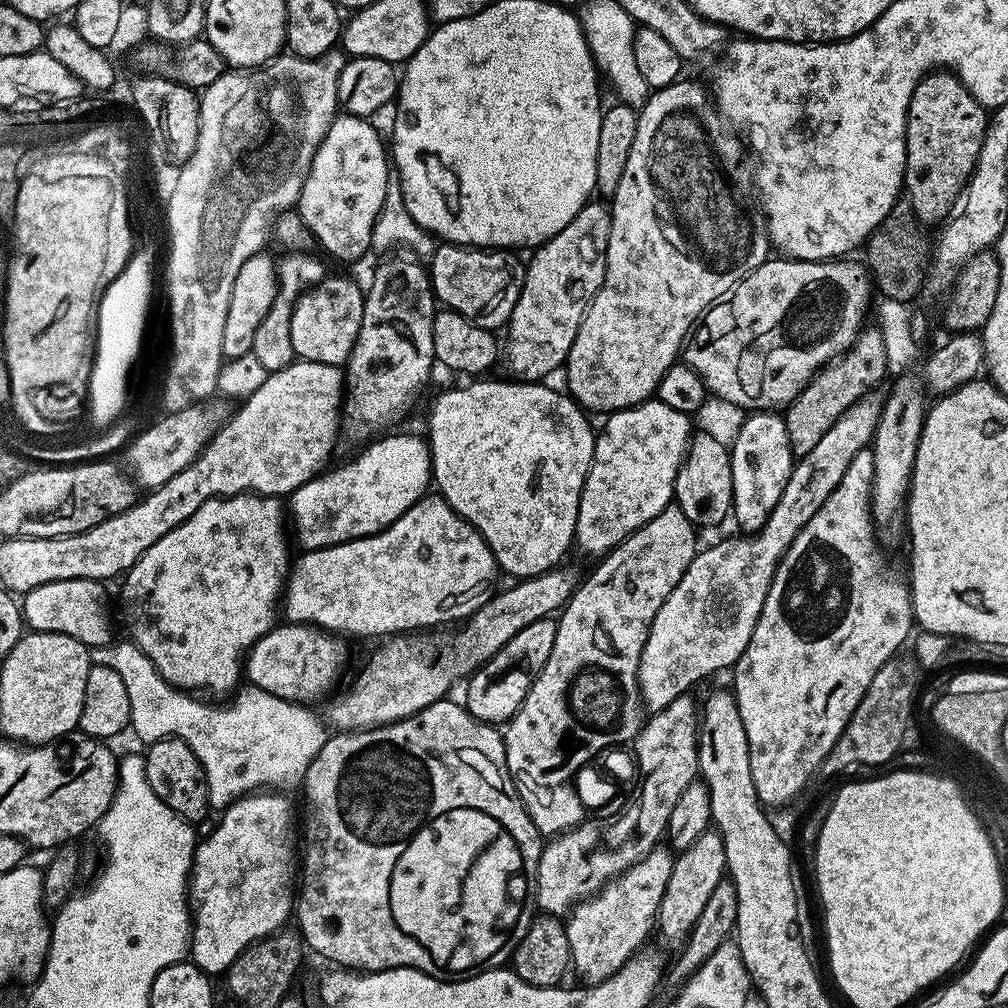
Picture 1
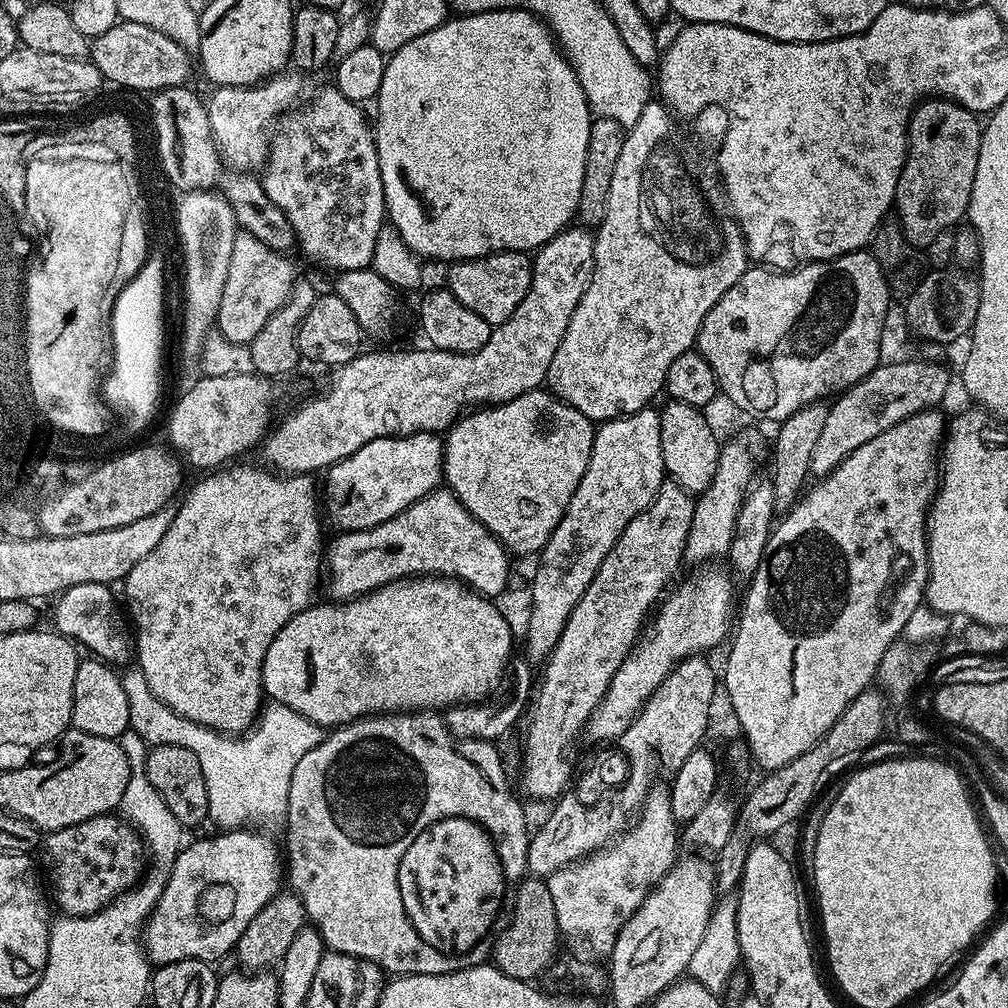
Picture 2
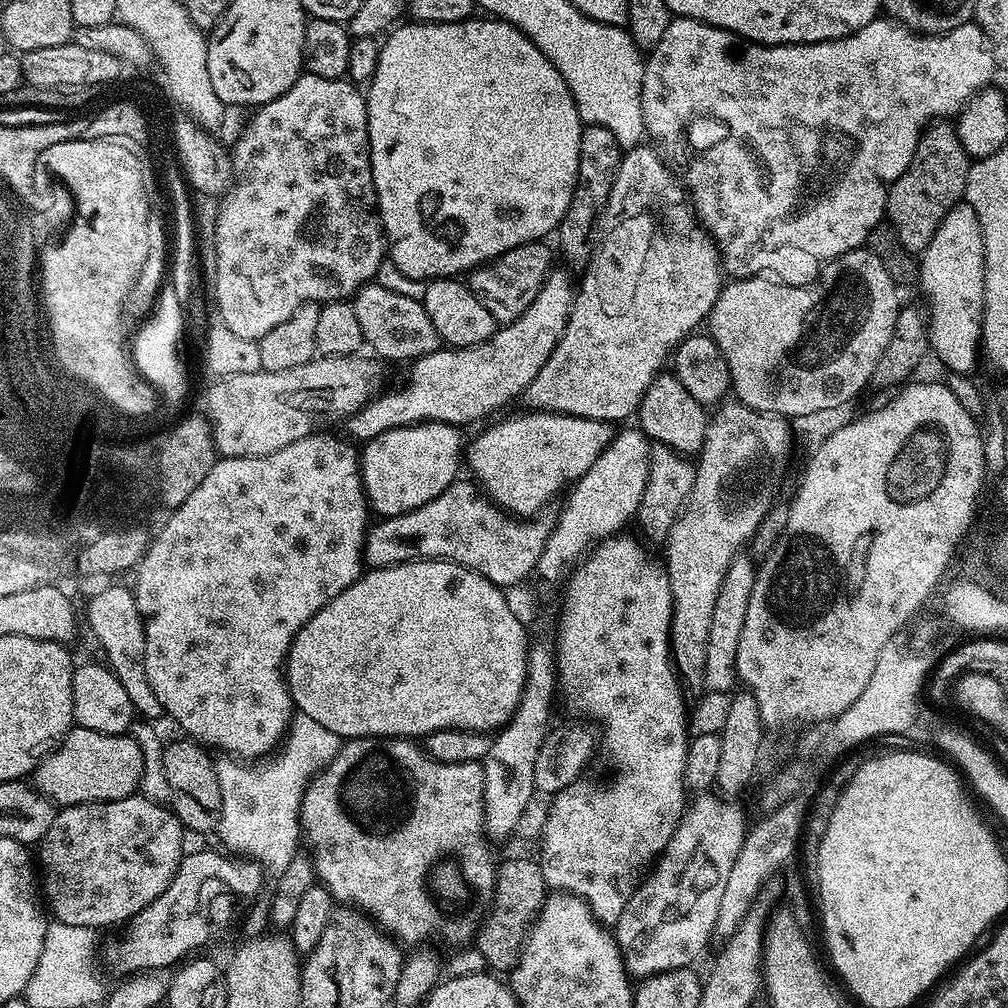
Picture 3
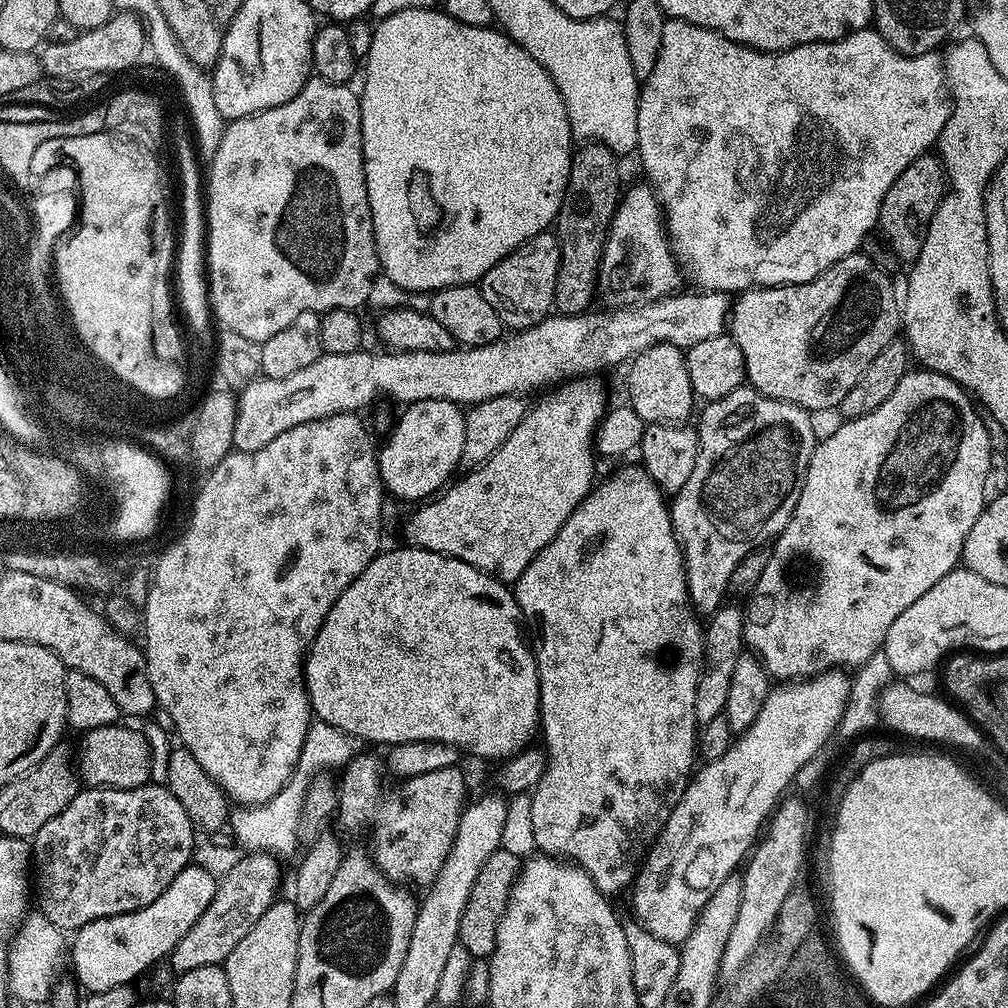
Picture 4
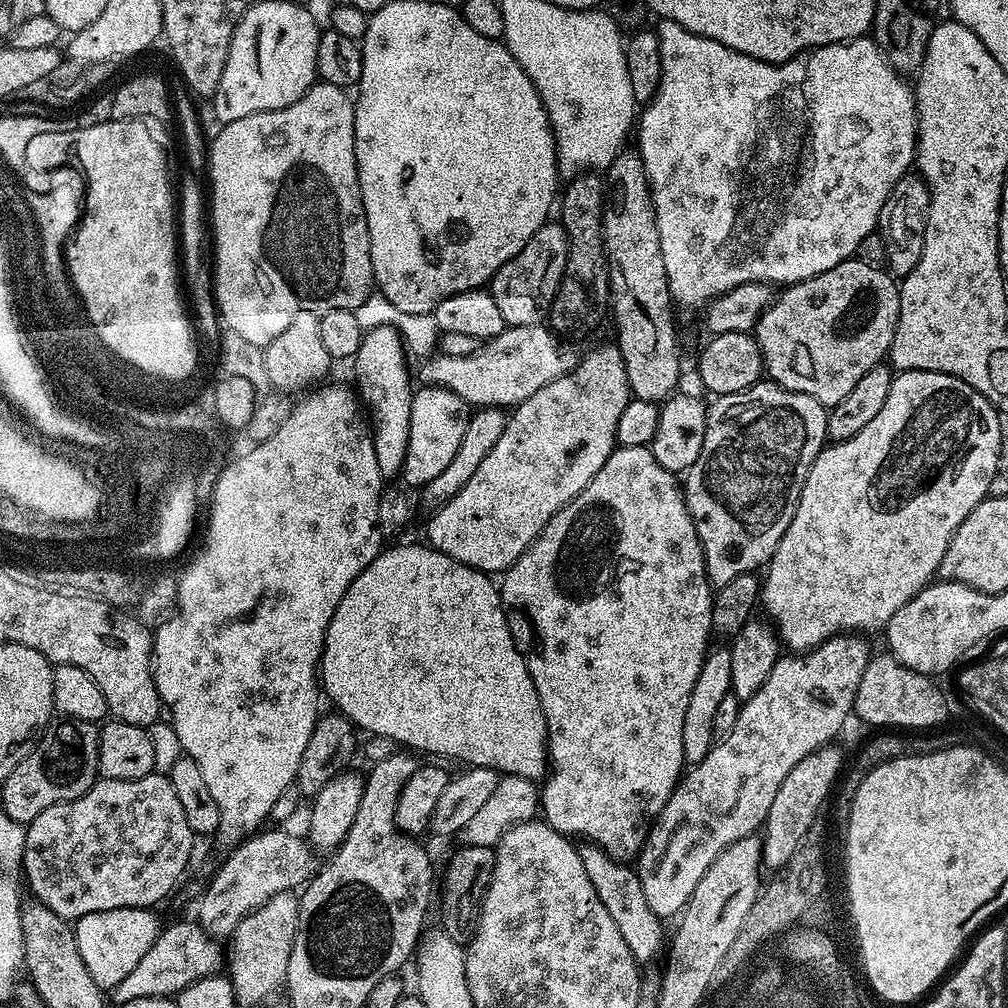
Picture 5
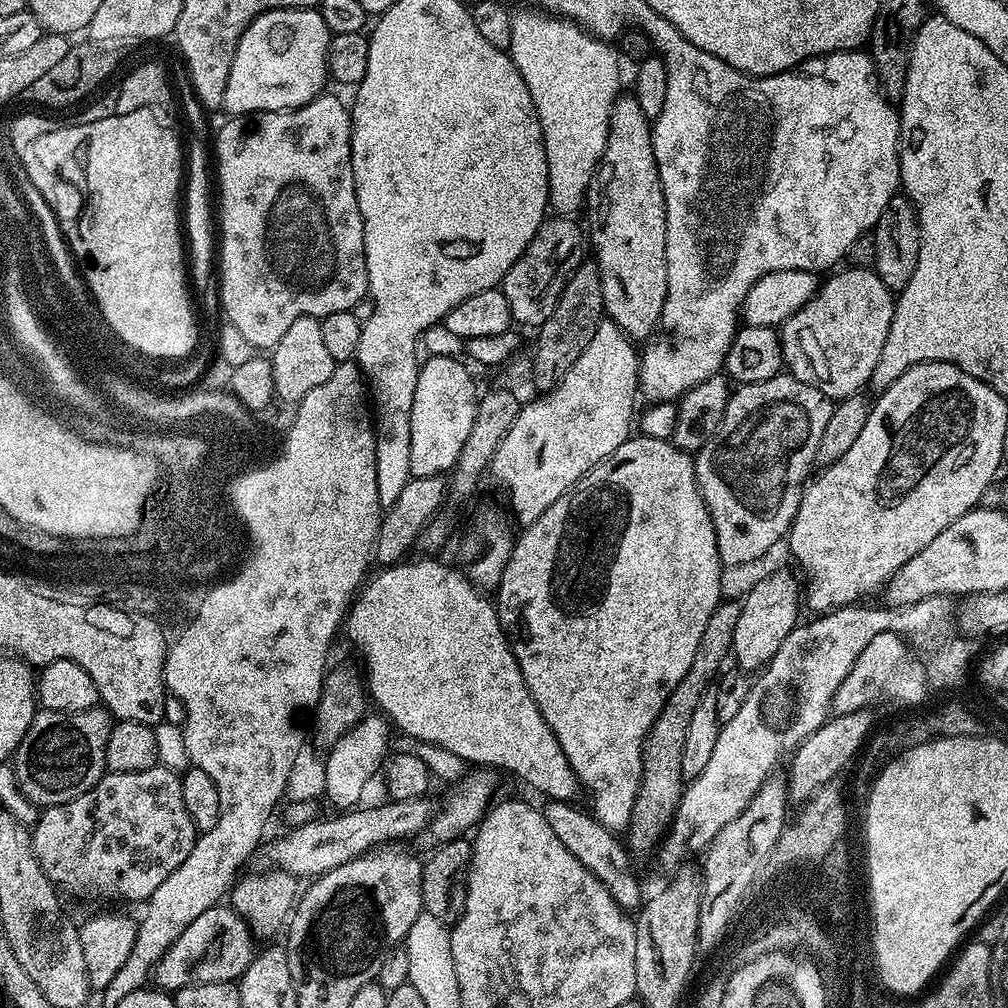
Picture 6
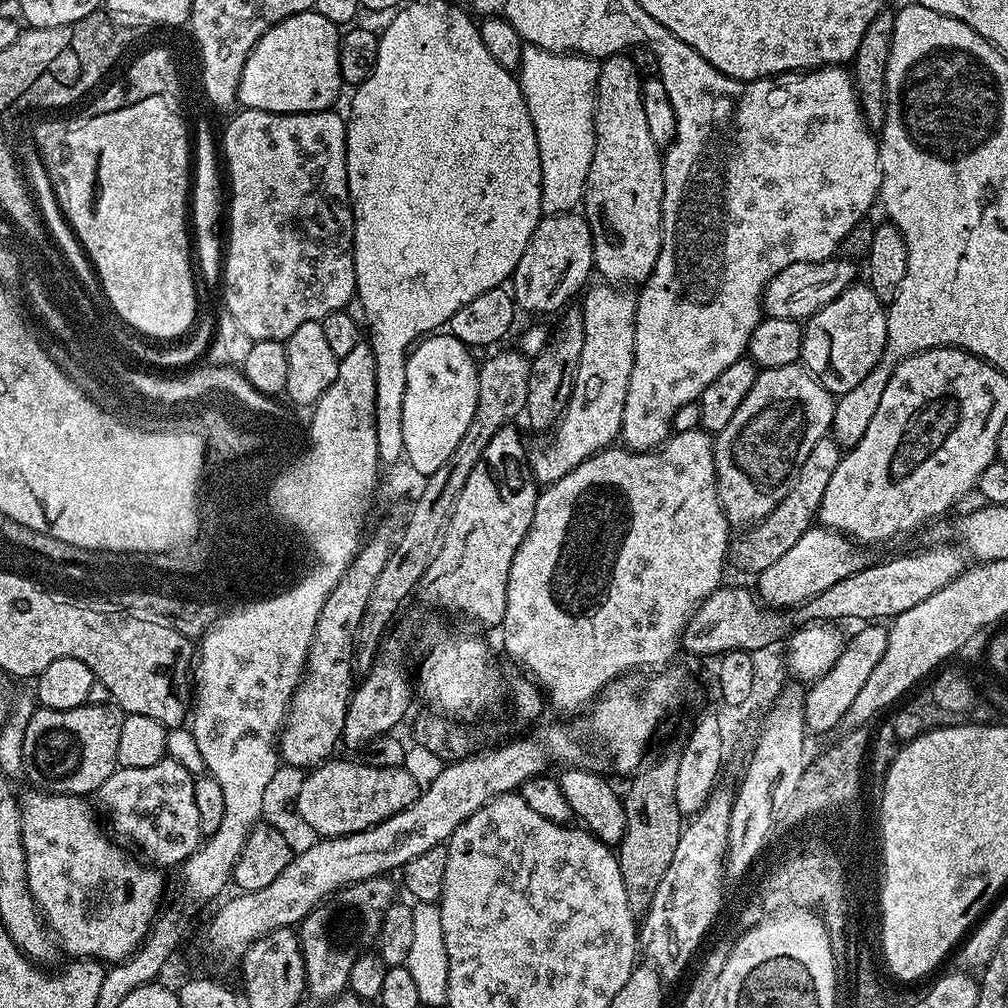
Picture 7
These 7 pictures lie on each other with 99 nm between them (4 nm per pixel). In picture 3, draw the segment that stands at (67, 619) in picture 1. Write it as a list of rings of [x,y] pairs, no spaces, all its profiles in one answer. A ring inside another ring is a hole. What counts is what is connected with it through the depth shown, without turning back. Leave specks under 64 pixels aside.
[[[116,584],[113,588],[104,588],[101,592],[94,593],[88,600],[88,628],[92,631],[93,638],[100,643],[105,656],[103,659],[108,667],[116,673],[122,686],[126,686],[126,694],[130,694],[137,713],[148,722],[160,722],[160,719],[165,719],[166,713],[162,702],[158,702],[146,678],[144,618],[136,605],[133,589]]]

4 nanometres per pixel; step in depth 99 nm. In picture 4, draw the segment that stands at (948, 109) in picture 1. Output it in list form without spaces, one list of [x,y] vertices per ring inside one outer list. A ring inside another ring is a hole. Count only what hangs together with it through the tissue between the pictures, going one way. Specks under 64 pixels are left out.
[[[925,154],[910,162],[910,166],[906,166],[906,170],[898,174],[898,182],[894,182],[890,190],[886,190],[886,198],[882,198],[878,228],[897,261],[915,262],[918,254],[922,254],[926,230],[944,200],[945,191],[946,173],[939,155],[936,154]]]

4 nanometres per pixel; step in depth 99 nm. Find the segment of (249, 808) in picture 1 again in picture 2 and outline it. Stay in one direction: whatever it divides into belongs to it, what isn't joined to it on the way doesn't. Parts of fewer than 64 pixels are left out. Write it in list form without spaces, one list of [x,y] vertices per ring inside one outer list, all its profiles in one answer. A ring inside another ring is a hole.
[[[224,830],[216,834],[220,836],[181,847],[142,937],[153,965],[183,960],[217,962],[235,949],[246,926],[254,922],[254,914],[282,888],[282,852],[264,834],[260,830]]]

